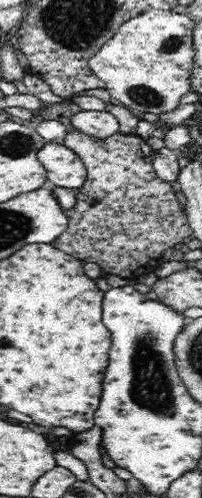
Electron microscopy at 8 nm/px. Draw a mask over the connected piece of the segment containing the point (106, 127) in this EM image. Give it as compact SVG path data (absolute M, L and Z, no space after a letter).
M79 111L71 118L71 131L79 131L85 135L104 139L119 133L119 123L115 115L109 111Z

